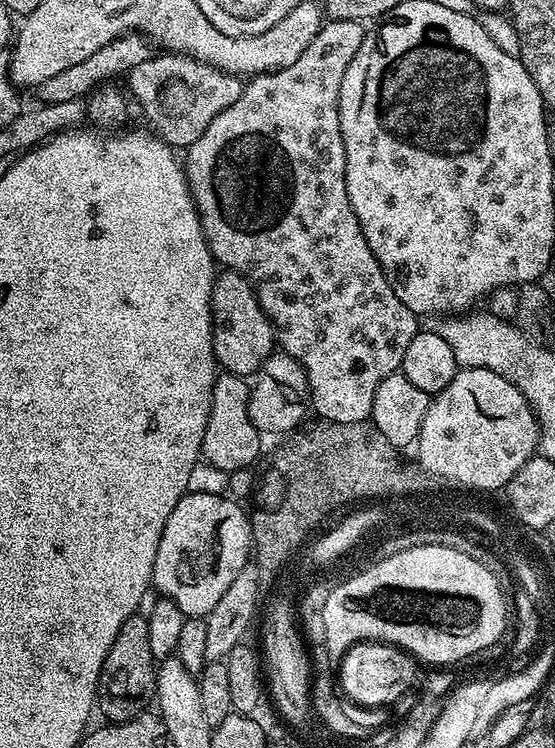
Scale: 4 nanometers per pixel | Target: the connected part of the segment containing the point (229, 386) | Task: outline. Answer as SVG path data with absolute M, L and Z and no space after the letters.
M221 371L214 382L214 394L210 398L210 418L206 422L206 434L202 442L202 456L207 463L218 466L218 470L231 473L251 469L260 456L262 434L250 422L248 390L250 384L245 377Z

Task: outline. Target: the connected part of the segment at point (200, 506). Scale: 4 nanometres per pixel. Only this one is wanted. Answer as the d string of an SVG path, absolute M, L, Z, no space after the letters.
M188 492L174 506L170 518L166 518L166 530L162 530L162 538L158 542L158 554L154 554L154 570L151 587L161 597L172 600L185 617L207 617L214 606L218 606L218 598L226 594L230 582L238 578L238 574L250 563L253 555L252 521L249 513L243 512L235 499L227 495L194 494Z

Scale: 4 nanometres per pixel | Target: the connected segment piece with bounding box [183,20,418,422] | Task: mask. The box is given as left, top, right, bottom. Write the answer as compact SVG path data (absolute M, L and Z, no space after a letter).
M359 20L325 22L314 42L306 46L306 51L302 53L302 58L298 58L298 62L277 72L263 72L261 76L251 77L245 83L238 102L226 106L226 110L222 110L222 114L218 114L218 118L214 118L214 122L206 126L202 138L198 138L198 142L186 149L186 159L183 161L188 189L191 190L192 200L196 203L196 213L200 215L200 231L204 233L208 249L212 251L212 259L225 269L240 272L252 283L261 310L272 319L278 333L279 347L286 354L293 356L306 370L310 404L314 412L317 412L315 415L330 422L362 422L371 417L374 390L378 390L378 382L400 371L402 358L406 358L406 346L410 346L410 338L414 338L418 331L416 313L402 306L398 294L390 290L390 282L382 266L374 258L362 234L362 226L358 226L358 218L354 218L354 210L346 194L346 150L340 129L342 74L346 74L350 58L358 54L358 46L362 46L365 35L365 25Z

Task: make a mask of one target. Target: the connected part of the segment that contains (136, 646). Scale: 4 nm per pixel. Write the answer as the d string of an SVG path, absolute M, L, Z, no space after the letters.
M139 615L126 618L118 630L118 638L114 638L114 646L110 646L110 654L106 654L106 662L102 662L100 685L96 687L99 715L101 712L108 722L132 720L141 715L147 709L144 707L153 703L157 667L150 650L150 626L147 619Z

